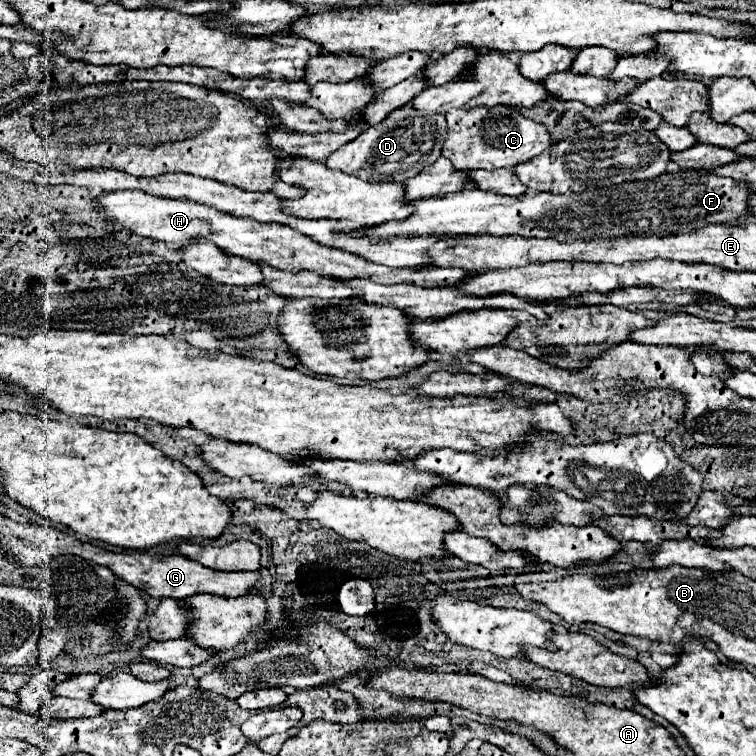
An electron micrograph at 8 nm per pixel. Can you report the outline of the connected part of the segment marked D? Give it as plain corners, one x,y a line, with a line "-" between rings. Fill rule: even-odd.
406,104
390,112
380,124
366,128
350,144
344,144
340,150
332,152
324,164
328,168
338,168
346,174
352,174
364,182
402,182
440,158
446,136
448,130
442,114
416,112
412,104

